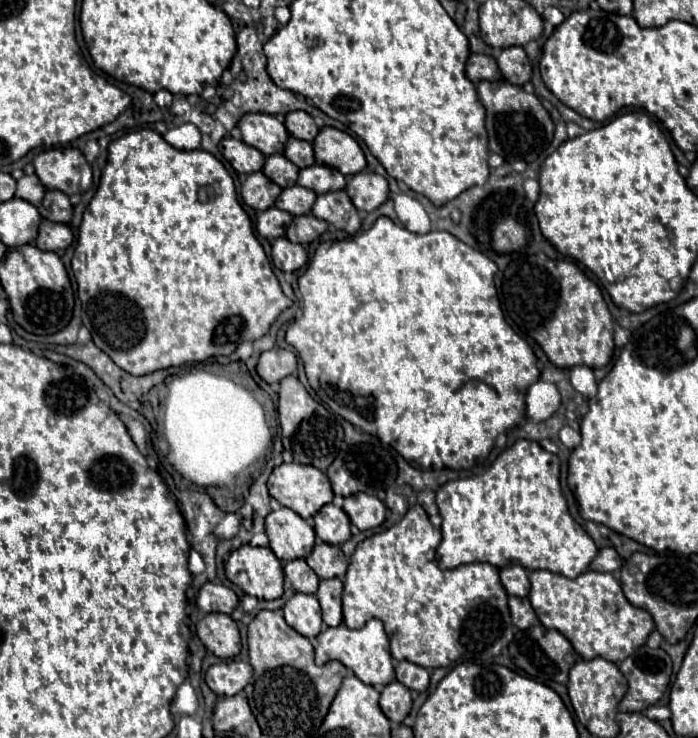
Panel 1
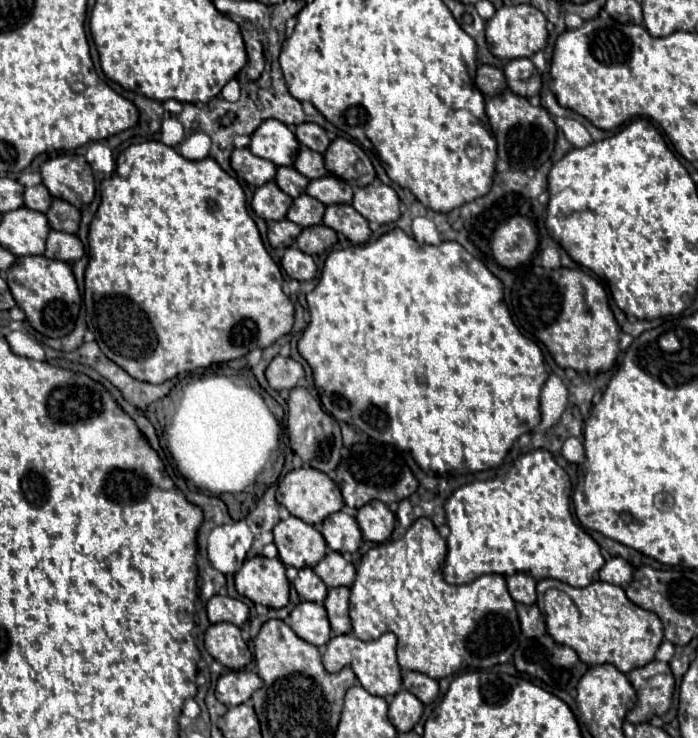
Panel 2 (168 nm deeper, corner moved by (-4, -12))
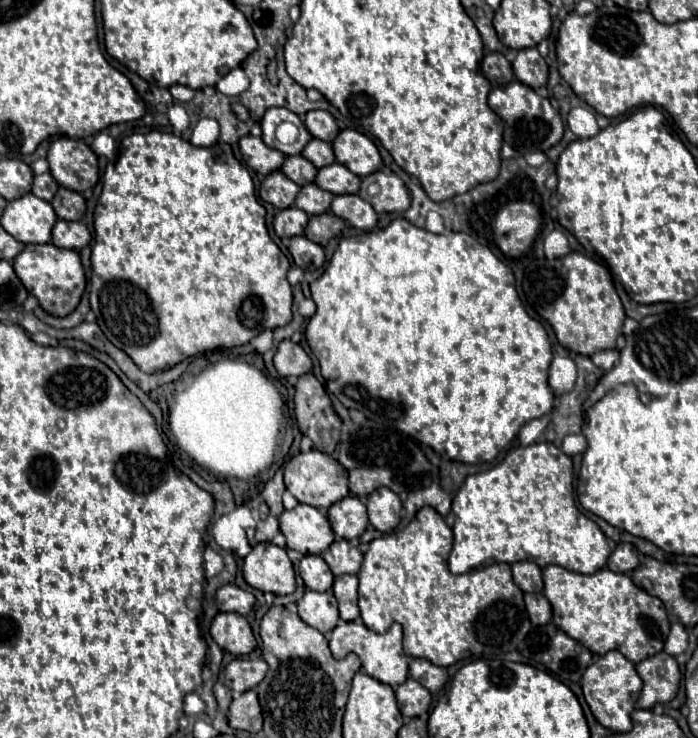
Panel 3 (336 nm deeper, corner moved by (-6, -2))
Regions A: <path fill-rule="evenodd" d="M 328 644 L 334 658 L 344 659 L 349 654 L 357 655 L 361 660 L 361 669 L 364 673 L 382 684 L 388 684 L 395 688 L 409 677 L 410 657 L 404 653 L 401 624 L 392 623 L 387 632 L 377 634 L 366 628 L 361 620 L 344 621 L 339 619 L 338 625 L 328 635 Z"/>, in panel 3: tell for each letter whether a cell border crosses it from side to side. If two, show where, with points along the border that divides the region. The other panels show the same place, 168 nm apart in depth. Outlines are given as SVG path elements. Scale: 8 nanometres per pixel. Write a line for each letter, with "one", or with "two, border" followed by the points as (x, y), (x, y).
A: one

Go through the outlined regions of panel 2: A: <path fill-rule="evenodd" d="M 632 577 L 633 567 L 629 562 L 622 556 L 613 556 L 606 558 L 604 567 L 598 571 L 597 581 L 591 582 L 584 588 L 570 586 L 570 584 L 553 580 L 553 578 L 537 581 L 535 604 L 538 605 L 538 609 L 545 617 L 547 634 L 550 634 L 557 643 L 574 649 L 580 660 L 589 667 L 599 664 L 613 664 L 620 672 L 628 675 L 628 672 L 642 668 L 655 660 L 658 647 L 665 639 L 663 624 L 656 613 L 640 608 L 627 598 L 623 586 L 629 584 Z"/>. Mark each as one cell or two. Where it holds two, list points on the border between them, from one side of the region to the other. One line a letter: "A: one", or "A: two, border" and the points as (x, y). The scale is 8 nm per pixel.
A: two, border (597, 579), (615, 583), (622, 587)

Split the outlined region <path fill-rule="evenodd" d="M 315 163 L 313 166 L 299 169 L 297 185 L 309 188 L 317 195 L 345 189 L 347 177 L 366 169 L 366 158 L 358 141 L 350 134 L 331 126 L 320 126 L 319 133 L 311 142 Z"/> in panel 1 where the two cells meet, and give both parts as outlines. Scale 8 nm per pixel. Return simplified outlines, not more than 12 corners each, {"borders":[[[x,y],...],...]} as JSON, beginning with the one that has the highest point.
{"borders":[[[322,125],[311,144],[315,163],[345,177],[367,167],[350,133]],[[314,163],[299,169],[297,185],[317,195],[345,189],[347,177]]]}

